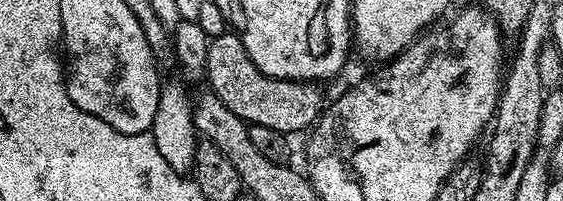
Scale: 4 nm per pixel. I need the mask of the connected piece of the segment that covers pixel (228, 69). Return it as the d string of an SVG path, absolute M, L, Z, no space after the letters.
M227 33L210 41L204 72L204 78L210 82L207 83L209 90L214 91L216 97L220 97L220 101L224 101L224 105L228 105L228 109L232 109L232 113L236 113L236 117L240 117L247 125L268 125L268 129L276 129L287 133L302 130L305 132L307 129L313 128L319 115L324 110L322 95L314 88L317 86L310 81L277 79L260 73L260 69L256 69L256 65L252 61L252 57L248 57L241 38L237 34L233 34Z

